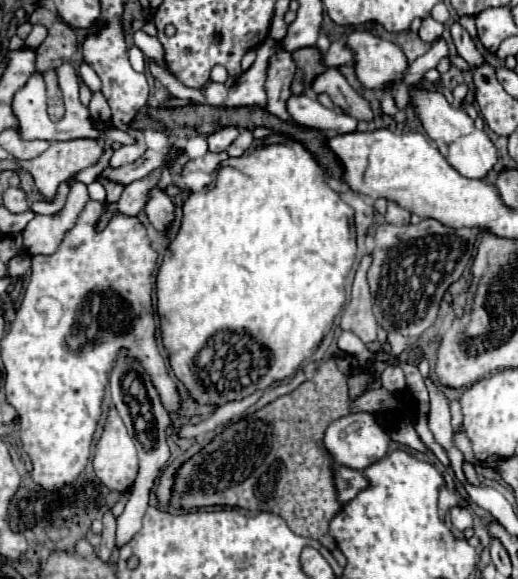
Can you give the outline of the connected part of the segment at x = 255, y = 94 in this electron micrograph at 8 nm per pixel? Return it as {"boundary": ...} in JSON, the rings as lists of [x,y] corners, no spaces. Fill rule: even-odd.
{"boundary":[[[267,38],[257,48],[257,60],[253,66],[241,74],[233,86],[229,88],[229,98],[225,108],[239,108],[239,106],[265,106],[265,74],[267,74],[267,60],[275,52],[275,42]]]}

